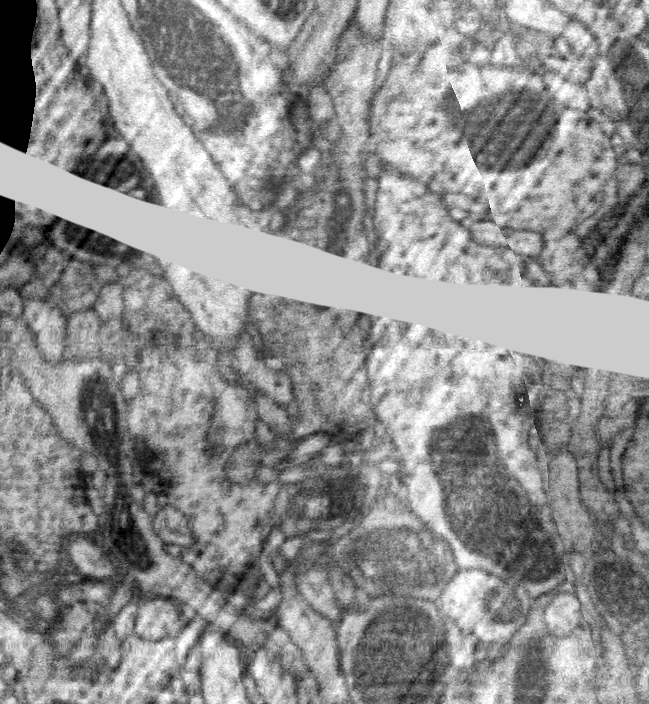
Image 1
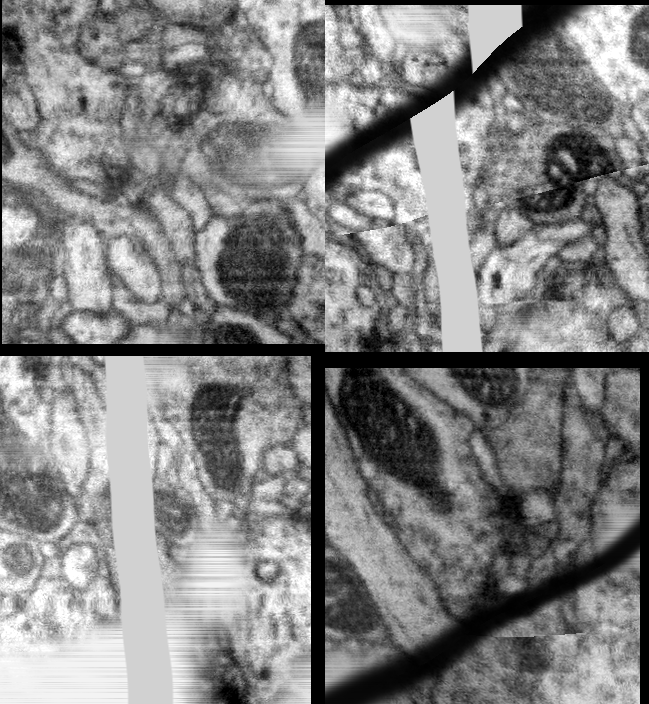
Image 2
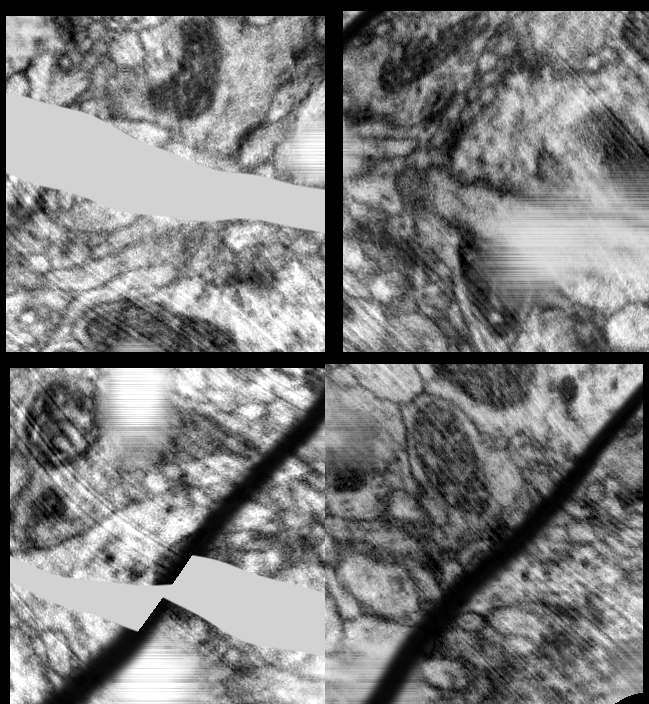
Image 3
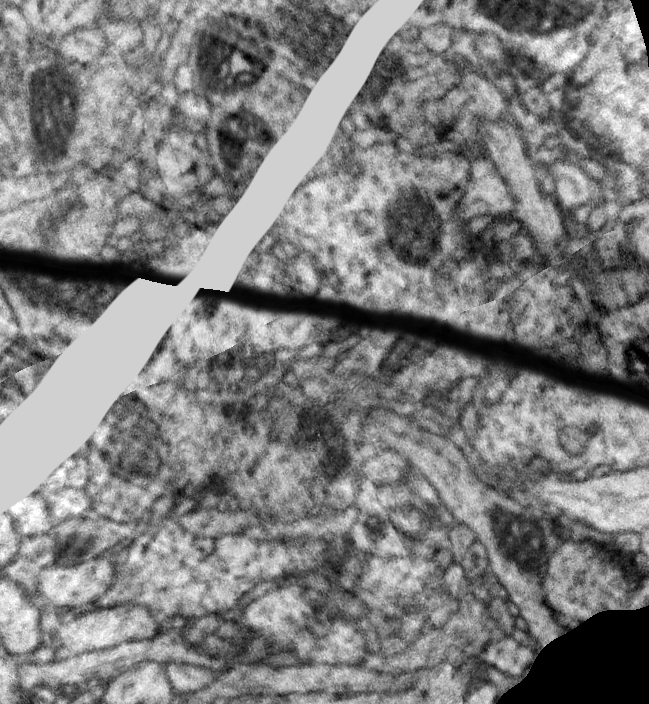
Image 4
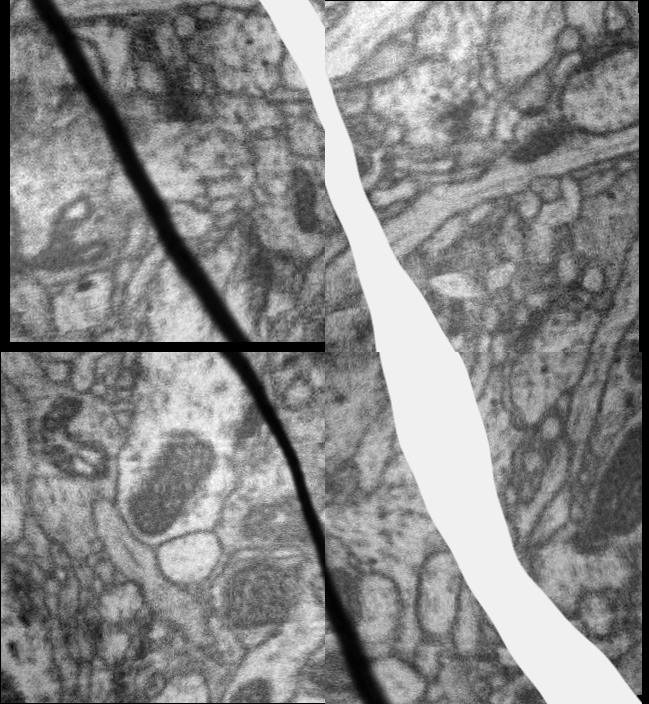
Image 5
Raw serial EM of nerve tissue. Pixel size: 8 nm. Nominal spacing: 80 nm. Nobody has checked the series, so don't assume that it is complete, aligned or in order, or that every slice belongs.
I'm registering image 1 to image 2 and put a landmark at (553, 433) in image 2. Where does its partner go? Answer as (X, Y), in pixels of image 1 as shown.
(335, 36)

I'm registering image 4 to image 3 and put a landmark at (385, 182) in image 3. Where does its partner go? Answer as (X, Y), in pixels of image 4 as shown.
(402, 468)

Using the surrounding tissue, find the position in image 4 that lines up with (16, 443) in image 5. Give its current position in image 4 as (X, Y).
(52, 174)

